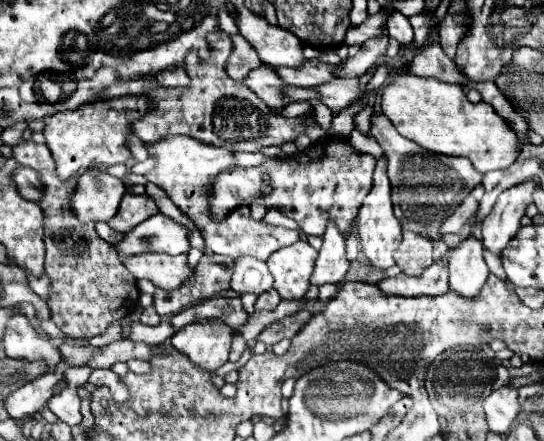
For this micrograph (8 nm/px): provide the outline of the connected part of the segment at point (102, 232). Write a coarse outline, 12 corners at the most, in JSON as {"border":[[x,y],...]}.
{"border":[[96,223],[96,231],[104,241],[116,245],[124,235],[110,229],[108,223]]}

